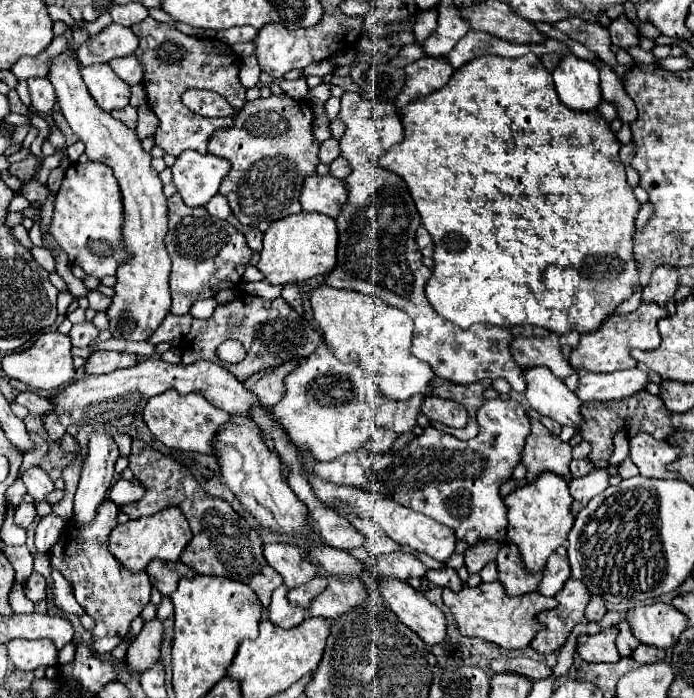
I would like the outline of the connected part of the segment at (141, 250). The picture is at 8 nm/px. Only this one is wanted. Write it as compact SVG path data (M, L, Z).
M65 50L65 54L57 54L57 58L53 58L47 76L55 88L63 116L67 118L77 138L85 144L87 158L113 168L123 196L121 242L129 258L121 262L115 274L115 296L107 310L111 324L109 330L115 338L121 336L125 340L147 340L159 328L171 308L171 260L163 244L167 234L167 200L161 190L163 184L159 174L151 168L151 154L141 148L141 140L137 138L135 130L123 126L123 122L113 120L111 114L103 112L95 104L81 78L81 64L75 60L71 50Z

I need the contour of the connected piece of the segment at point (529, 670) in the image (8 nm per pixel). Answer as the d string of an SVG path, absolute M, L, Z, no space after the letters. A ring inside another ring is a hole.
M513 658L513 660L495 660L491 664L493 672L517 672L529 680L539 680L539 678L547 678L551 674L551 668L543 662L531 660L531 658Z

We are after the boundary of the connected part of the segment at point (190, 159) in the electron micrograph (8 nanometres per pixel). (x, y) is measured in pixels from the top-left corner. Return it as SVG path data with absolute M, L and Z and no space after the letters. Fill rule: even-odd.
M195 150L181 152L171 166L173 184L187 206L205 206L217 192L221 180L231 170L225 158L215 154L199 154Z

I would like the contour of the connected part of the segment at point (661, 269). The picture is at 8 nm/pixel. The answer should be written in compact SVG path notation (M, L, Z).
M657 266L657 270L653 270L653 278L649 282L649 286L645 286L643 294L643 302L657 302L659 306L665 306L665 302L669 298L673 298L675 290L677 290L677 270L673 266Z

